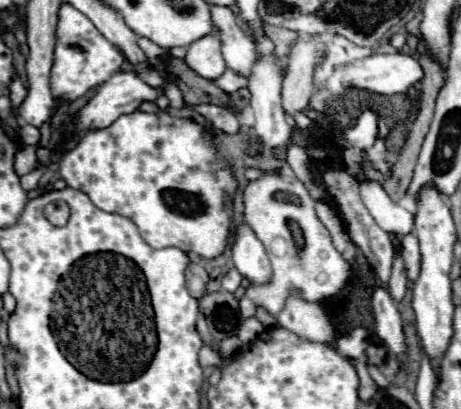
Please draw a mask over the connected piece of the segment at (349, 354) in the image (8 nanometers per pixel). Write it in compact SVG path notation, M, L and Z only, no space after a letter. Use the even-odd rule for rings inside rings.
M353 328L345 334L341 334L335 342L333 348L347 360L357 360L363 356L367 348L367 332L365 328Z

